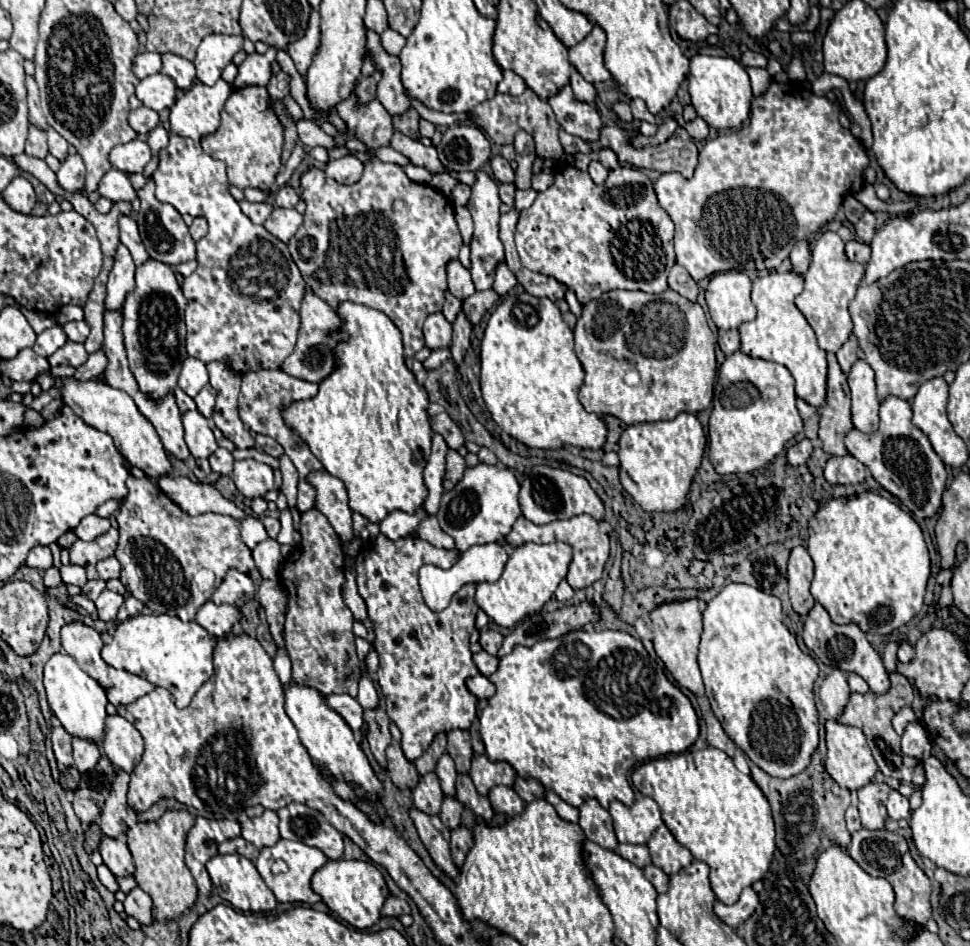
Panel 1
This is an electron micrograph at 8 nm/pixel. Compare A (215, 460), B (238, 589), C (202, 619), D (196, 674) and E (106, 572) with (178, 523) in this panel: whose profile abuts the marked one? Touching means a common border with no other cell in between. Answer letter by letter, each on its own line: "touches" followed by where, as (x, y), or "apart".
A: apart
B: touches (225, 575)
C: touches (199, 607)
D: touches (173, 615)
E: touches (119, 564)

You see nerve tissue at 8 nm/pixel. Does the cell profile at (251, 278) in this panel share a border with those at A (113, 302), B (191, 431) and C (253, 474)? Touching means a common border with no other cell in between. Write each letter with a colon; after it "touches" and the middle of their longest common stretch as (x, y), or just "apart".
A: apart
B: apart
C: apart

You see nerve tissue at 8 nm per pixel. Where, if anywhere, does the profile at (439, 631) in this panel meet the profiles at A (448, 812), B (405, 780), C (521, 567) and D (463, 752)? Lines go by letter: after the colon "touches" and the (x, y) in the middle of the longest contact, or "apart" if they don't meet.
A: apart
B: touches (405, 756)
C: touches (474, 597)
D: touches (457, 729)

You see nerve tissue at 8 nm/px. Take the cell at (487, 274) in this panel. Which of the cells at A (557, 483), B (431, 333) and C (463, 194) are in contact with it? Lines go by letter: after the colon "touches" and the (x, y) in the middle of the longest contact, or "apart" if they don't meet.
A: apart
B: apart
C: touches (469, 196)

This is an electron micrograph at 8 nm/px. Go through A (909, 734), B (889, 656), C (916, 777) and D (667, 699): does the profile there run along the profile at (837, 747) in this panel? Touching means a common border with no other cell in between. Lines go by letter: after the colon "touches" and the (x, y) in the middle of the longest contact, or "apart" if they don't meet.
A: apart
B: apart
C: touches (865, 738)
D: apart

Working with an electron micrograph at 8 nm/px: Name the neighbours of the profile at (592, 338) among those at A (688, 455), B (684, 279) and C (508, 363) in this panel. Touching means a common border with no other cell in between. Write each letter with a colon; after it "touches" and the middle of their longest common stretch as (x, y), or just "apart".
A: touches (662, 420)
B: touches (681, 295)
C: touches (583, 380)

